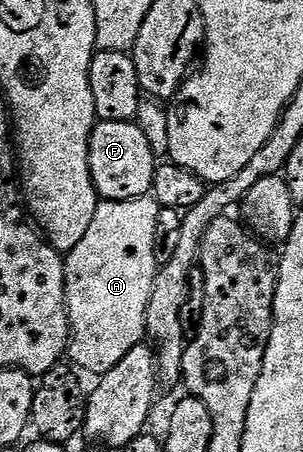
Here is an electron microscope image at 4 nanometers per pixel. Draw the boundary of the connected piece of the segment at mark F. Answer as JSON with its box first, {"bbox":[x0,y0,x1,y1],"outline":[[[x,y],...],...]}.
{"bbox":[90,121,158,200],"outline":[[[99,121],[90,138],[90,174],[100,200],[136,200],[151,193],[158,157],[150,150],[146,134],[133,121]]]}

